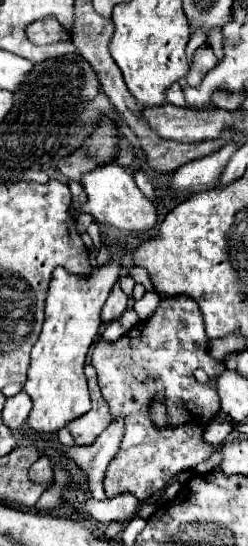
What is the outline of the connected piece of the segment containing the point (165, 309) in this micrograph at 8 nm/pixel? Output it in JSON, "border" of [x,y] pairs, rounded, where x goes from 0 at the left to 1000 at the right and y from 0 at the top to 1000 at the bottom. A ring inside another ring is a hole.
{"border":[[[754,542],[722,546],[673,546],[649,549],[633,560],[625,575],[552,597],[472,626],[423,626],[415,619],[391,626],[375,641],[375,659],[367,667],[391,678],[391,696],[407,722],[423,736],[440,740],[440,755],[456,766],[496,766],[504,769],[504,799],[488,810],[480,828],[464,839],[440,846],[415,894],[431,912],[456,912],[472,905],[536,905],[569,919],[609,912],[625,901],[657,901],[673,886],[730,864],[778,861],[802,846],[835,842],[859,832],[859,817],[819,806],[819,788],[827,780],[875,762],[883,747],[883,725],[867,711],[867,696],[915,678],[891,659],[867,659],[835,645],[835,612],[819,597],[819,579],[786,553]],[[810,674],[843,689],[835,703],[802,703],[778,689],[778,681]],[[657,722],[673,729],[673,751],[681,751],[681,773],[673,784],[633,788],[601,766],[601,744],[617,736],[617,725]]]}

